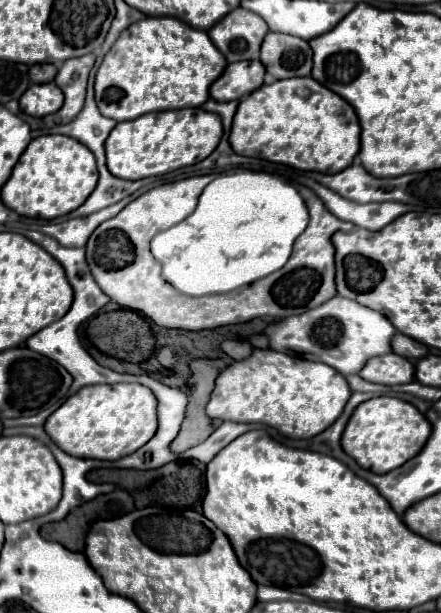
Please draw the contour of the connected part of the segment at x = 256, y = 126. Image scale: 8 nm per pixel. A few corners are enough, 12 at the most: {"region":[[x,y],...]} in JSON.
{"region":[[311,76],[239,102],[235,154],[335,174],[359,152],[351,104]]}

